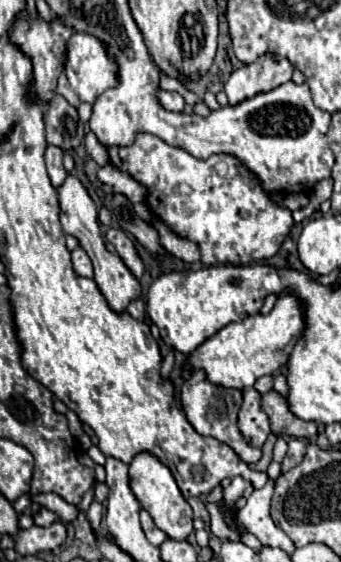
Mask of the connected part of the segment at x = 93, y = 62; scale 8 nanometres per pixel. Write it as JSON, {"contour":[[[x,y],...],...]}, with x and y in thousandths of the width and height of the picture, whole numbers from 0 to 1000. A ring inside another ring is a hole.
{"contour":[[[220,59],[214,69],[202,69],[191,133],[202,141],[208,158],[232,169],[238,180],[255,180],[255,183],[279,183],[302,162],[349,151],[349,119],[343,119],[337,105],[320,98],[314,77],[261,59]]]}

